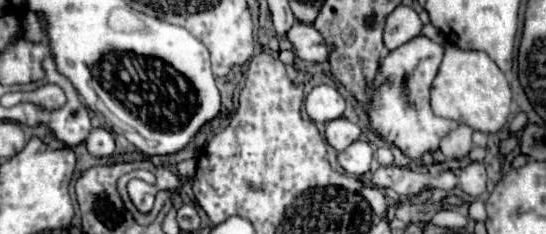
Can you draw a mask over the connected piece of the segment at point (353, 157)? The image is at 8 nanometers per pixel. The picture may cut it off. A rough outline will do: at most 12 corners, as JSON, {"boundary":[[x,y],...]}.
{"boundary":[[357,140],[337,154],[341,168],[361,176],[371,164],[371,146]]}

